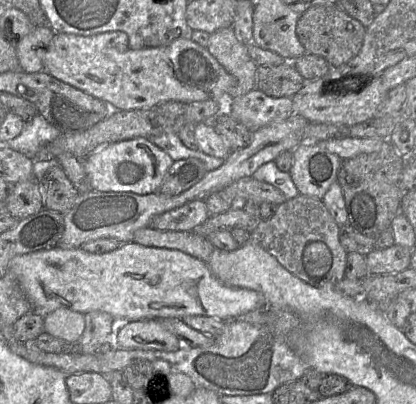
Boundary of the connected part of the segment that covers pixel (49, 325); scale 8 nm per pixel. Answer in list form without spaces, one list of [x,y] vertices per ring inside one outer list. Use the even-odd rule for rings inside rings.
[[[58,308],[43,317],[44,332],[68,344],[77,343],[85,329],[84,314],[69,308]]]

